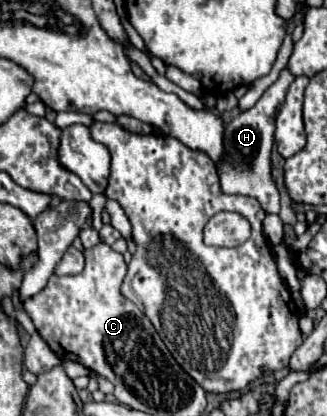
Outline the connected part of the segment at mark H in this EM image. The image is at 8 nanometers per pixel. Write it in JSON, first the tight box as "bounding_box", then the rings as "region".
{"bounding_box":[217,67,295,213],"region":[[[287,67],[279,73],[279,79],[263,93],[263,97],[247,111],[239,113],[223,131],[223,149],[227,155],[217,163],[217,175],[221,191],[227,195],[245,195],[259,201],[265,213],[279,213],[279,191],[271,175],[271,149],[275,143],[275,115],[283,105],[287,87],[295,81],[295,75]]]}

